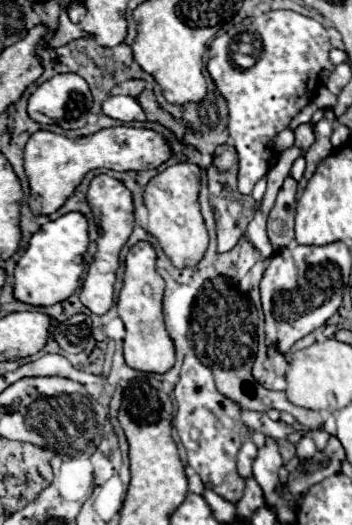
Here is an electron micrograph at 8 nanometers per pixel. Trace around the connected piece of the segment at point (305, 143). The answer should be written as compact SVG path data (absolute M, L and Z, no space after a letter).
M300 125L296 131L294 131L294 145L300 149L300 151L306 151L312 143L314 143L314 131L312 131L312 125Z

